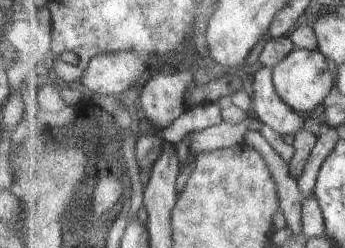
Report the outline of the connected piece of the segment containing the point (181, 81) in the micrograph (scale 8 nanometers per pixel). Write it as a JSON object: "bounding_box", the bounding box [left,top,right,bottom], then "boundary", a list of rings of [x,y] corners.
{"bounding_box":[141,70,194,130],"boundary":[[[187,70],[175,74],[155,73],[141,97],[147,121],[153,121],[160,130],[175,124],[188,111],[185,95],[193,84],[194,76]]]}

